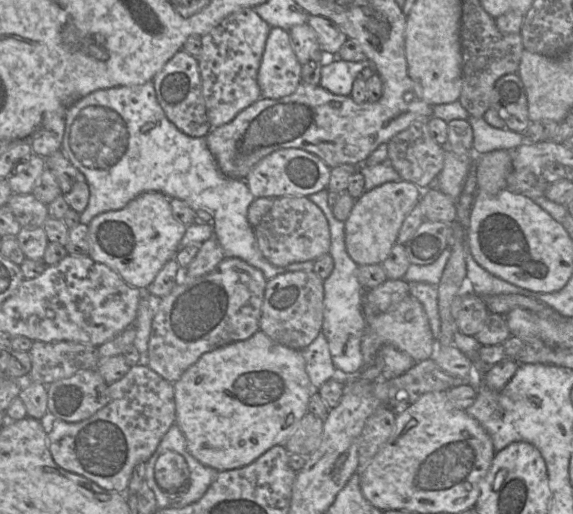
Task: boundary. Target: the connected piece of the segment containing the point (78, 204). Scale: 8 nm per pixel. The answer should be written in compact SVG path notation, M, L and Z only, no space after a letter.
M58 150L45 159L46 167L56 177L61 193L70 207L82 213L90 197L89 185L85 176Z

